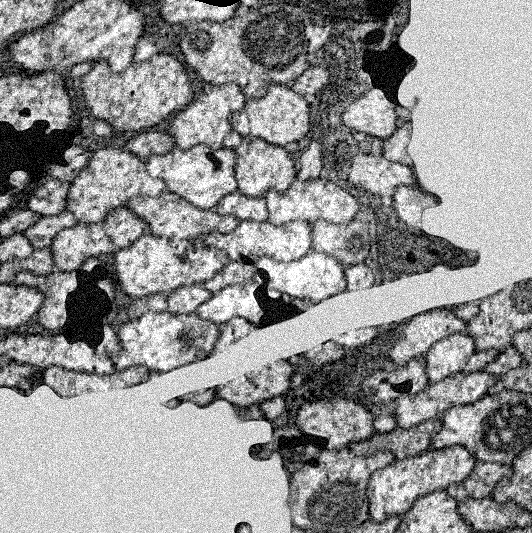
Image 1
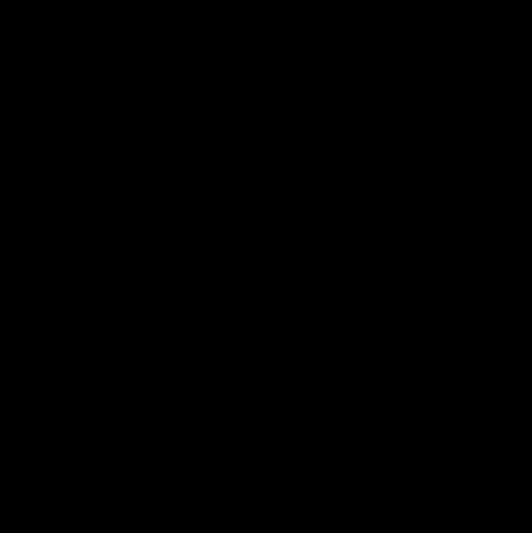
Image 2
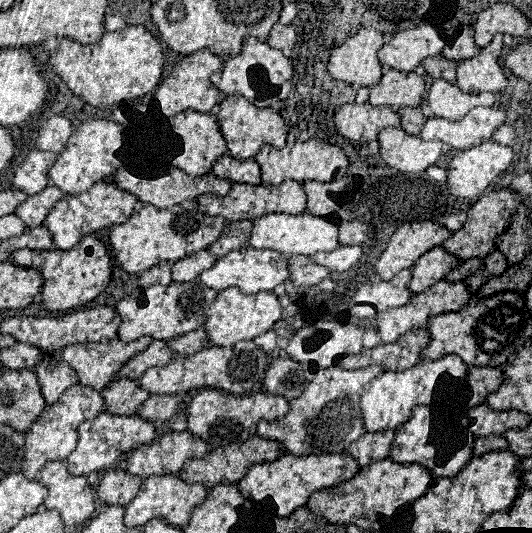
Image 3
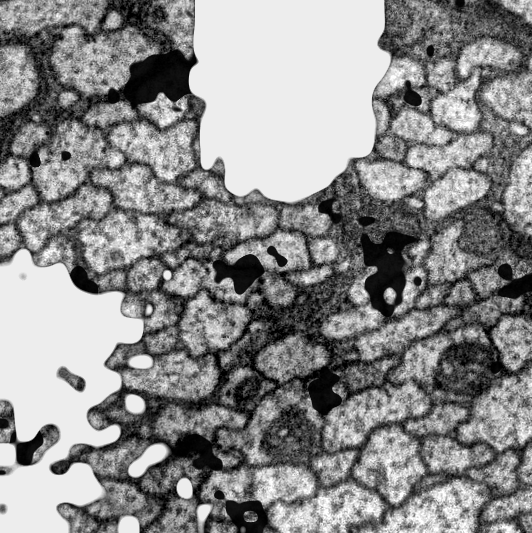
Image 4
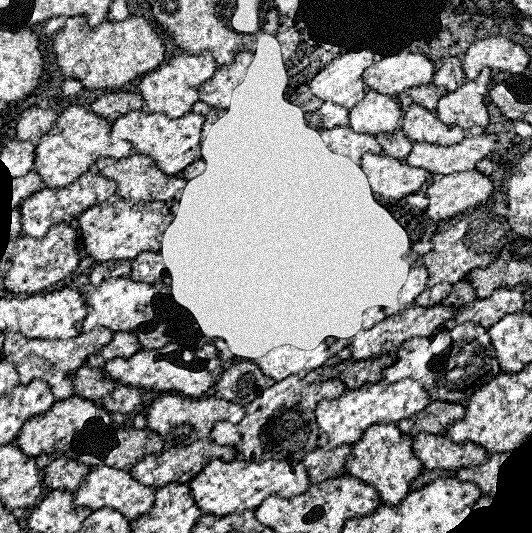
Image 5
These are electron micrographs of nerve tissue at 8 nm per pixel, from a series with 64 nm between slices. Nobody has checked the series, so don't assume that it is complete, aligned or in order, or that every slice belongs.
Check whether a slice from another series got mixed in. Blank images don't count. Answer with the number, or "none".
none

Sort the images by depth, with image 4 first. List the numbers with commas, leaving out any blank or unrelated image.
4, 5, 1, 3

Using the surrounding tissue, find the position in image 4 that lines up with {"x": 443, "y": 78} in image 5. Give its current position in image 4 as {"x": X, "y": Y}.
{"x": 431, "y": 80}

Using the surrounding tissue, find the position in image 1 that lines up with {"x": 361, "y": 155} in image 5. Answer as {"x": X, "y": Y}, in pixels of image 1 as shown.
{"x": 398, "y": 187}

